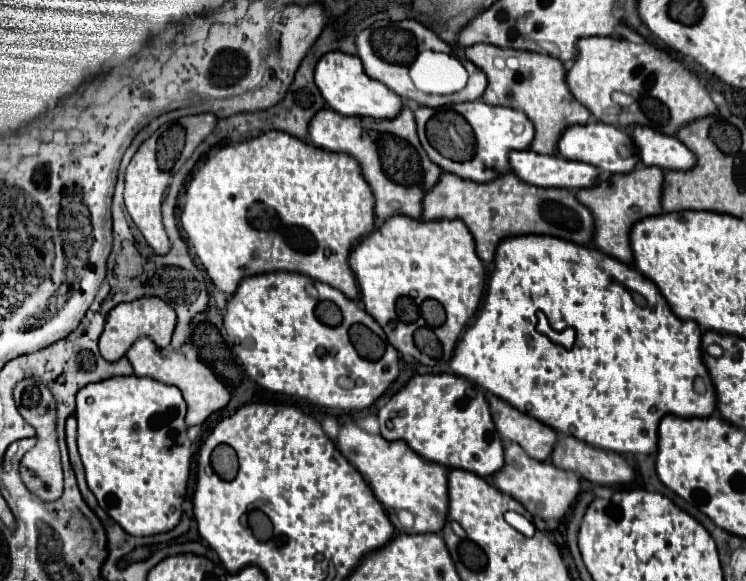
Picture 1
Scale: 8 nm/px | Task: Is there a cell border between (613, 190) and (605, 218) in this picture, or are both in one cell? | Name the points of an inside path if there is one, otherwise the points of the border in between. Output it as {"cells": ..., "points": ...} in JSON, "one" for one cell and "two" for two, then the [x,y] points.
{"cells":"one","points":[[614,204]]}

